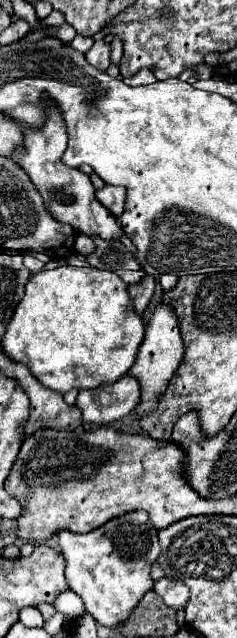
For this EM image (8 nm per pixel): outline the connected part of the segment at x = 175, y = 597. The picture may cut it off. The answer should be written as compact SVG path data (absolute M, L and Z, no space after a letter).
M163 577L155 583L155 591L163 597L165 605L167 607L173 607L173 609L181 609L185 607L187 599L189 599L189 587L175 581L175 579L169 579L169 577Z

